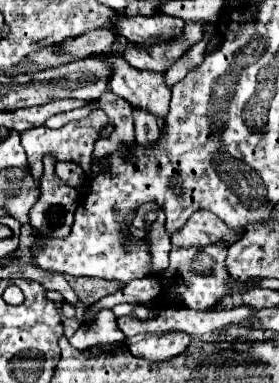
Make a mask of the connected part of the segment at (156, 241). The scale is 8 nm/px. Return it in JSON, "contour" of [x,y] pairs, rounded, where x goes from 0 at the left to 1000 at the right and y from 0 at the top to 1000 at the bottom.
{"contour":[[[584,580],[570,590],[556,590],[534,611],[541,621],[541,663],[548,663],[548,705],[584,705],[606,689],[606,653],[613,653],[613,632],[606,632],[606,611],[591,606]]]}

